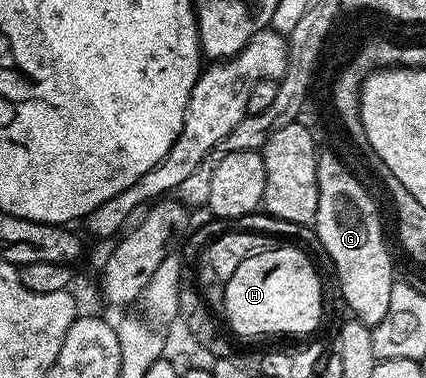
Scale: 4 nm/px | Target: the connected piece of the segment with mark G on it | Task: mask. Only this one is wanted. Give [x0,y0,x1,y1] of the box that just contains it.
[313,151,397,329]

